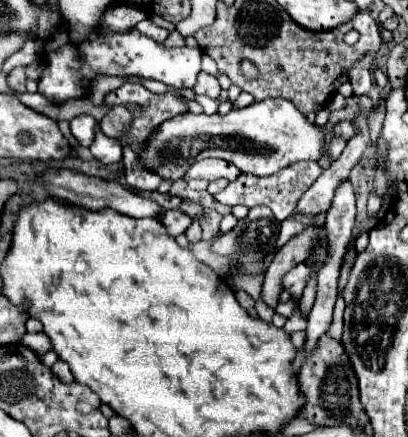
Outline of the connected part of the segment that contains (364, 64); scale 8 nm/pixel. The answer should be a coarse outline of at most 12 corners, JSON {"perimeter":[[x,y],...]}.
{"perimeter":[[363,55],[351,71],[353,93],[363,95],[373,85],[373,59]]}

